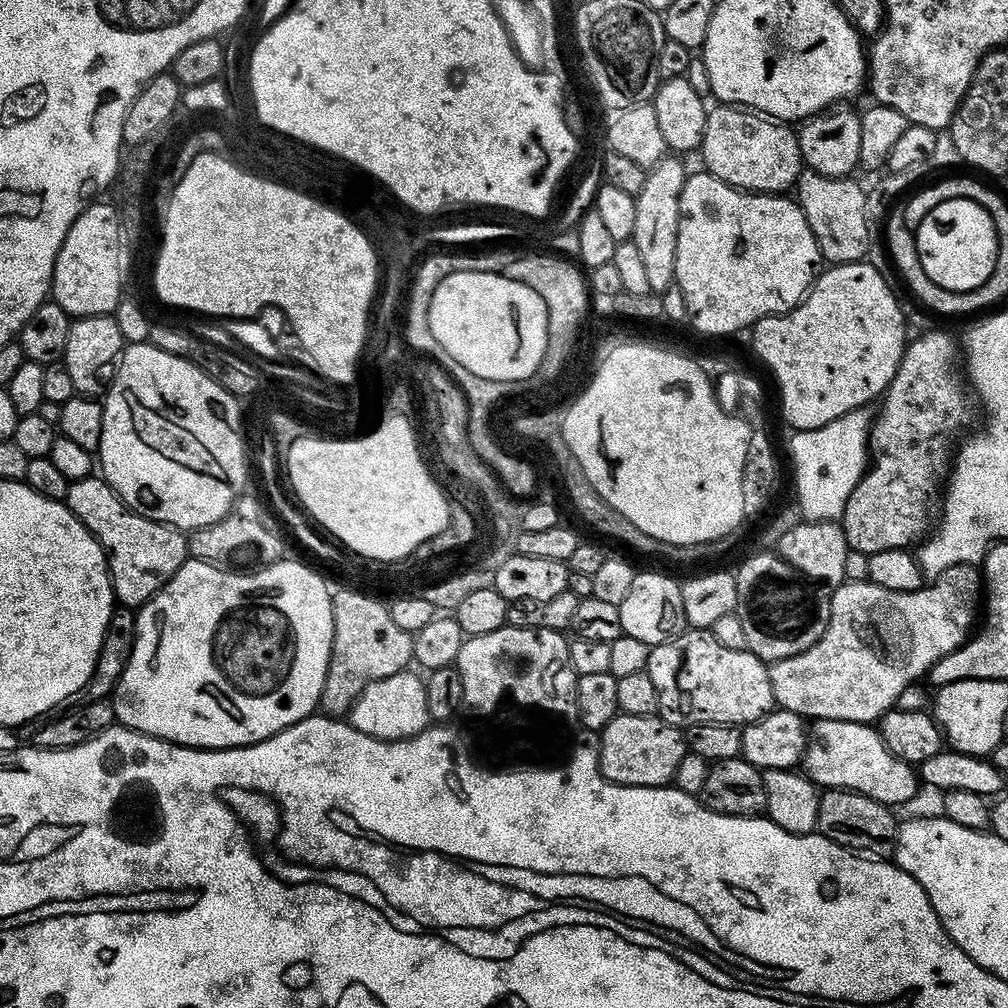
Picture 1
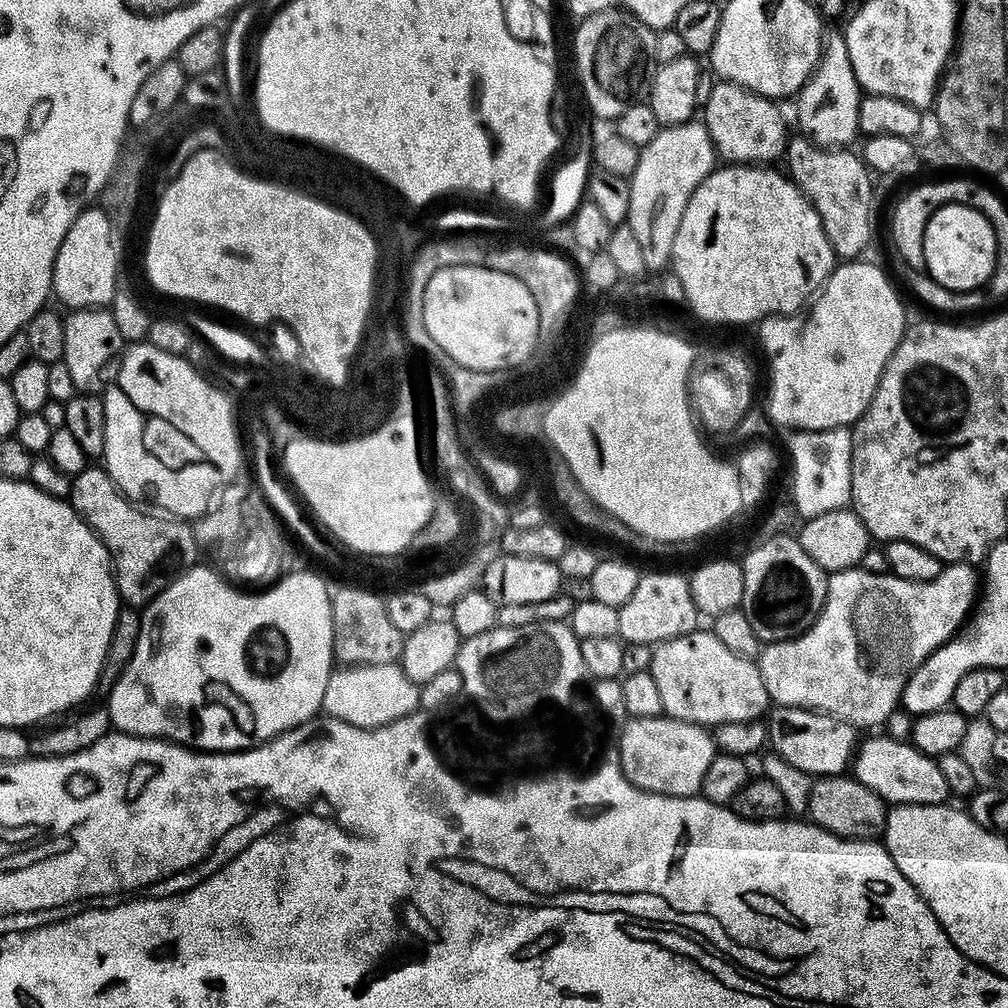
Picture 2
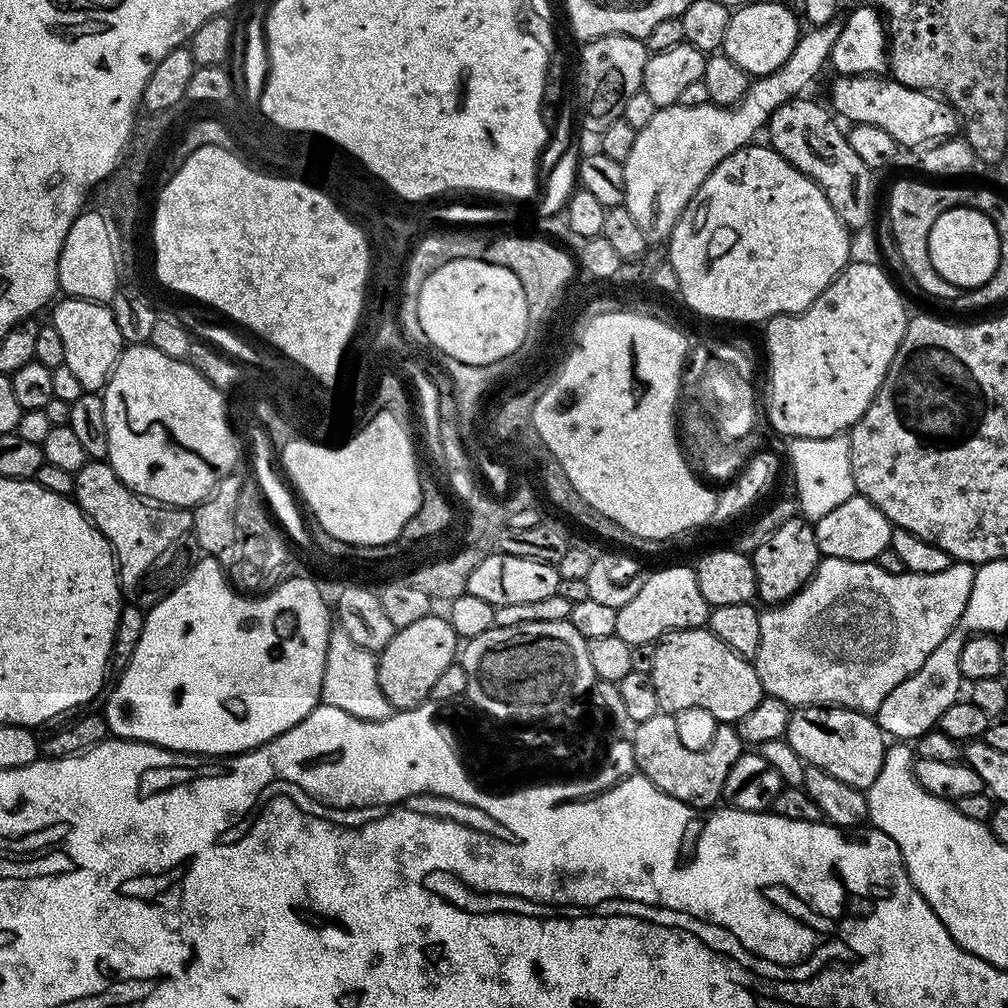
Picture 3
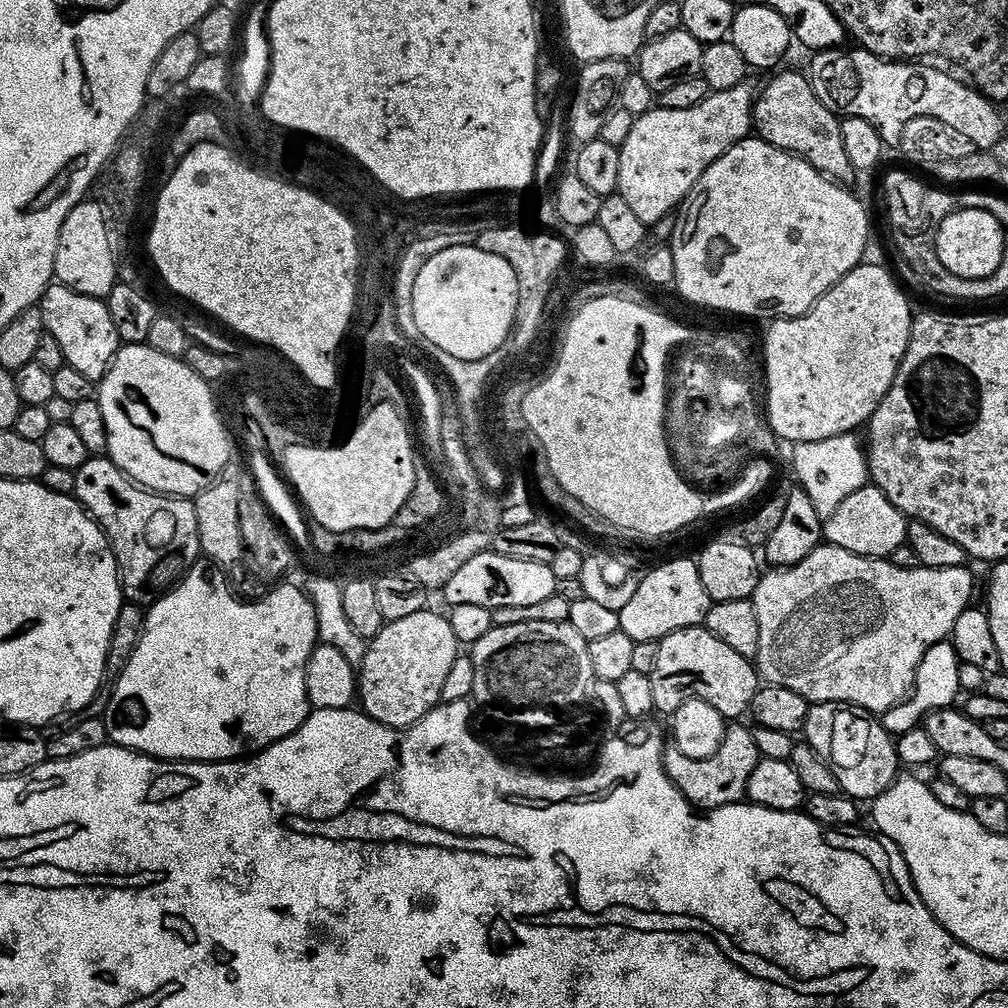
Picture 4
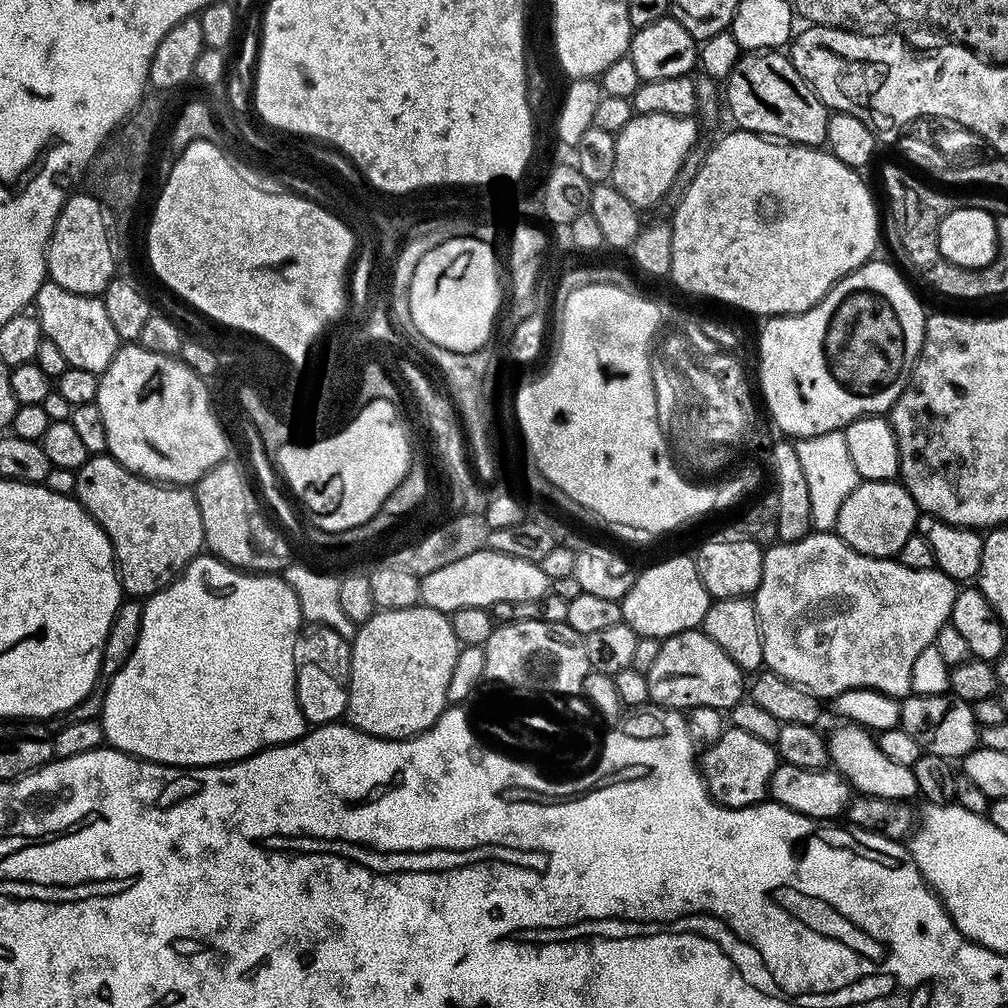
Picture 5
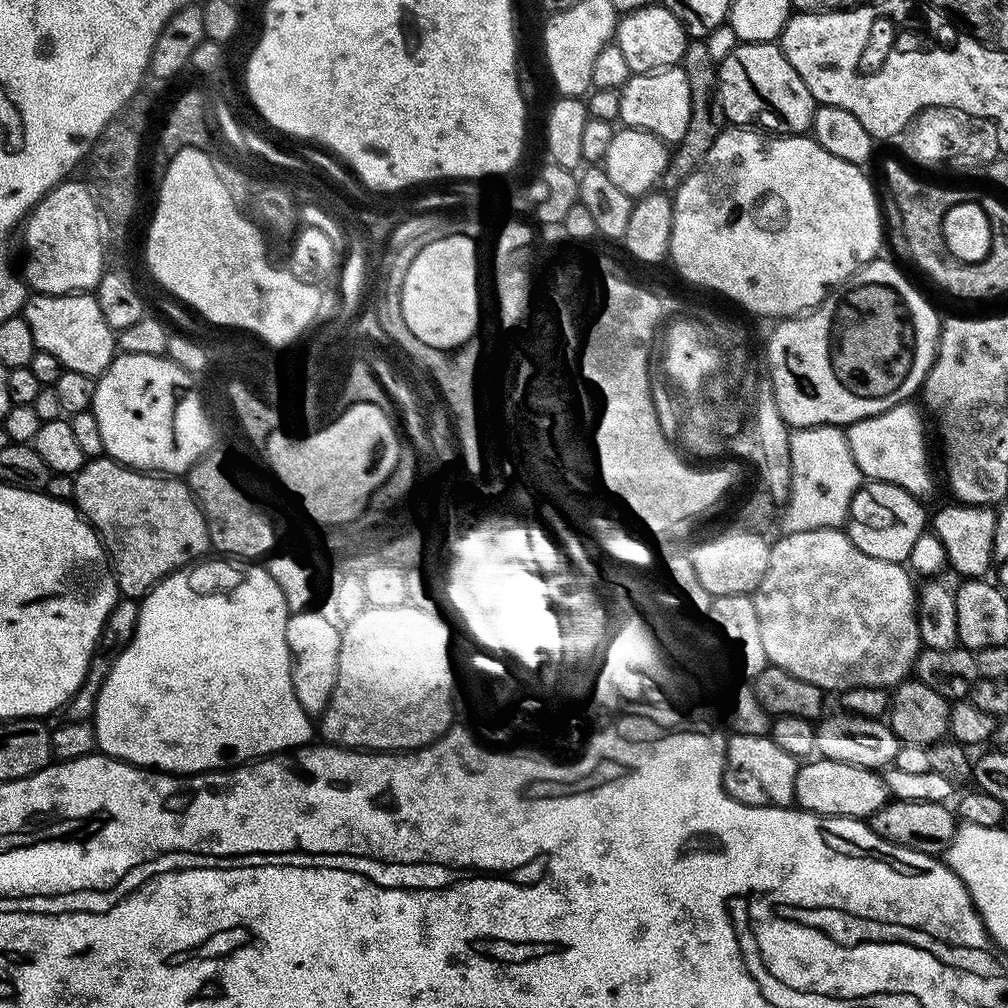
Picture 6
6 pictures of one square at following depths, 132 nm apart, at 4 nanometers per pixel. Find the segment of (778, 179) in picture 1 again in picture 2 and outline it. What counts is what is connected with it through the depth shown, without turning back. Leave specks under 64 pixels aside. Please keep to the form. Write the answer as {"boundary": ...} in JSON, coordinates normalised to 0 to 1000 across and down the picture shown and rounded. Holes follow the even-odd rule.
{"boundary":[[[721,81],[708,82],[704,101],[696,104],[696,122],[704,133],[710,154],[722,163],[761,164],[773,160],[782,145],[784,131],[778,128],[778,119],[774,116],[773,102],[761,95],[753,95],[742,87]]]}

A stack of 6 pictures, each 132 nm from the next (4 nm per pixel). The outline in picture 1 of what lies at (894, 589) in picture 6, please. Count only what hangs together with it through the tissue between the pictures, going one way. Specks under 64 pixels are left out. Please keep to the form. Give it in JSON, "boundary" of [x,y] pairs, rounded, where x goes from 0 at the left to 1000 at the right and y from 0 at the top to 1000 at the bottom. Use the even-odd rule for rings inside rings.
{"boundary":[[[951,560],[945,563],[939,563],[936,569],[928,572],[920,581],[907,585],[906,587],[879,585],[875,581],[865,578],[862,574],[856,575],[855,577],[838,577],[828,580],[824,592],[825,604],[823,605],[823,617],[819,621],[815,633],[812,637],[808,637],[808,641],[804,641],[804,645],[800,645],[796,649],[788,649],[779,655],[769,656],[769,658],[763,662],[762,672],[764,673],[764,681],[766,682],[766,693],[777,705],[787,706],[795,712],[803,712],[802,710],[806,710],[805,713],[807,715],[842,714],[843,716],[860,718],[862,716],[872,715],[873,711],[892,695],[889,693],[891,693],[912,671],[913,674],[920,672],[921,666],[923,666],[934,653],[941,651],[941,649],[948,646],[953,639],[961,634],[962,628],[965,626],[965,624],[963,625],[964,618],[968,615],[968,598],[970,598],[971,595],[973,598],[974,595],[974,567],[967,560]]]}

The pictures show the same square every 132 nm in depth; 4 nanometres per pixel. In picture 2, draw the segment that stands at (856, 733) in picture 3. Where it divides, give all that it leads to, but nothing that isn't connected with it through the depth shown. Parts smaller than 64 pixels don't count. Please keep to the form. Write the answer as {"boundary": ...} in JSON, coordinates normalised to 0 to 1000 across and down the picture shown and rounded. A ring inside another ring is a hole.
{"boundary":[[[770,700],[761,707],[762,738],[771,750],[780,752],[784,760],[800,764],[808,772],[832,770],[844,759],[851,741],[850,723],[840,714],[808,706],[805,702],[779,702]]]}

